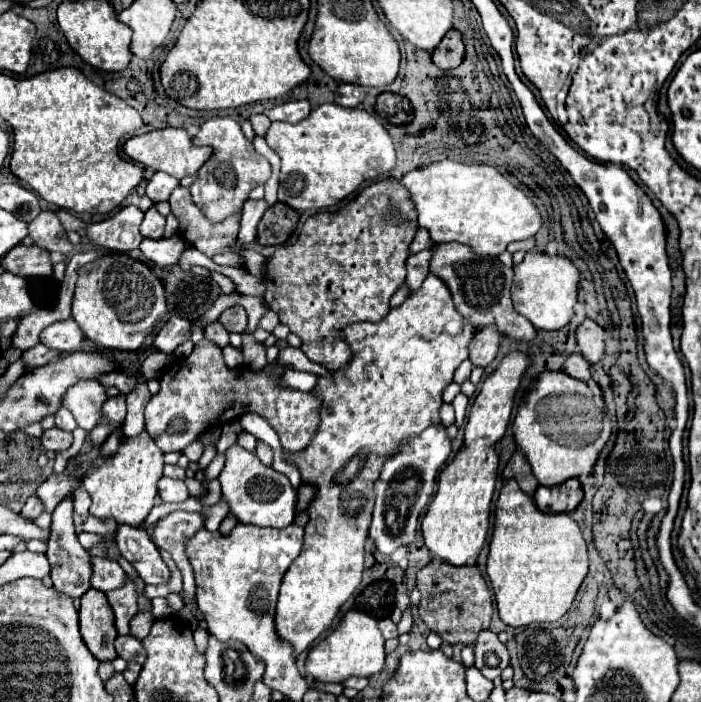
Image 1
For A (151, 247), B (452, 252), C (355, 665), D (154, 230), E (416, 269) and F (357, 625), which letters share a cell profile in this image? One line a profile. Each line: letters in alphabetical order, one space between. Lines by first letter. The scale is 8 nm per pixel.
A
B
C F
D
E

